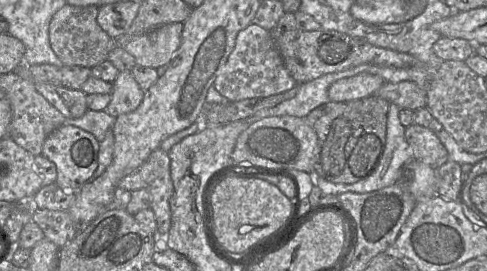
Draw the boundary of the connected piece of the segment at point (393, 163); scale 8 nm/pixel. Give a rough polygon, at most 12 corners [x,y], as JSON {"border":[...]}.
{"border":[[389,105],[383,156],[369,177],[335,184],[310,173],[325,194],[368,193],[396,184],[414,158]]}

